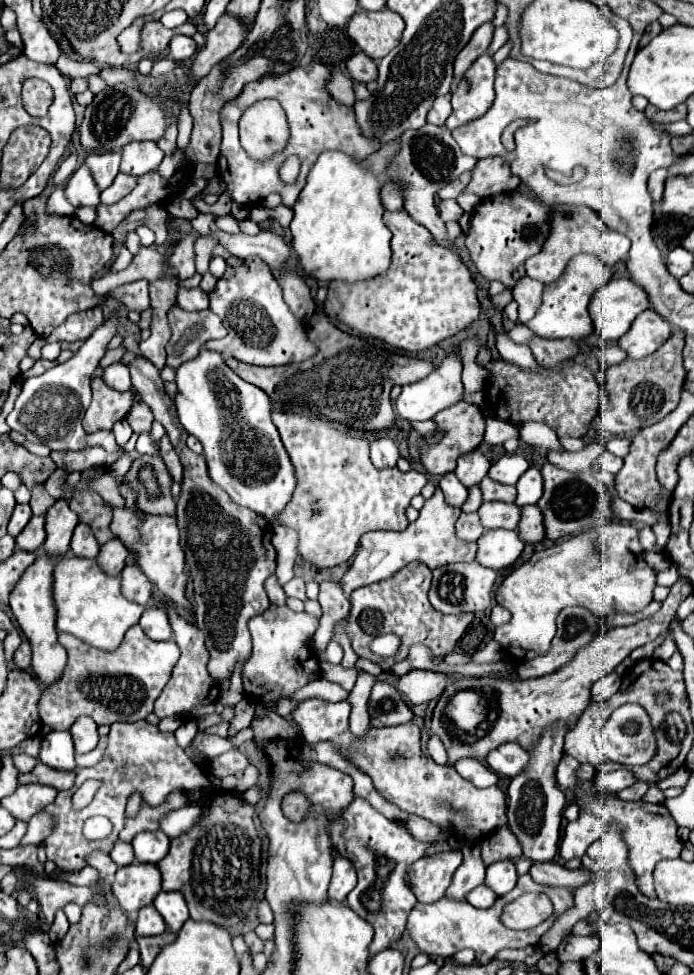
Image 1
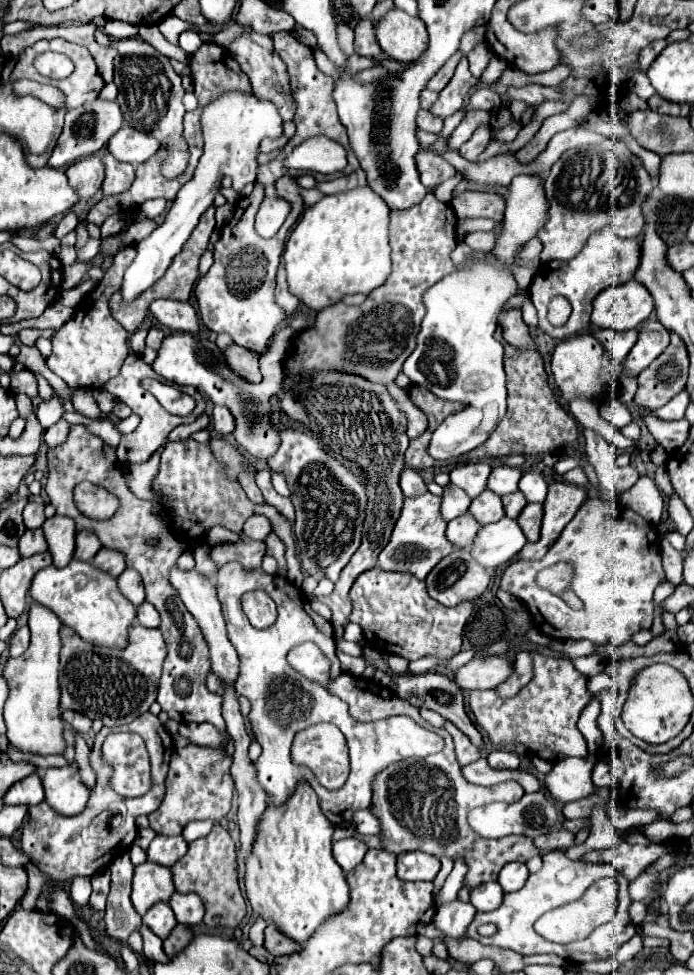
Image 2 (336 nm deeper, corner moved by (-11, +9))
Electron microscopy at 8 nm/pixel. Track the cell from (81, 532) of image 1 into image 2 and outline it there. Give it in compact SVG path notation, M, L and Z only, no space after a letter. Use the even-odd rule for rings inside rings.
M81 530L77 532L77 544L75 544L75 558L89 562L97 552L101 550L99 538L95 538L93 530Z

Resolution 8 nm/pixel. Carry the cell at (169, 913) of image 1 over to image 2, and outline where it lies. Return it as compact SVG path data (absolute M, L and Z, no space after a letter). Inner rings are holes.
M175 892L169 900L169 906L173 908L177 922L189 924L189 926L199 924L203 920L203 914L205 914L205 906L203 906L203 902L197 894L179 894L179 892Z

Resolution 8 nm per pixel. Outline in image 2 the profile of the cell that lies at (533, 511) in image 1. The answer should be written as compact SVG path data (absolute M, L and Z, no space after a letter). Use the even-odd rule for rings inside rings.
M527 504L523 508L523 512L519 514L517 522L519 522L519 526L525 532L529 542L537 542L539 540L541 520L543 520L543 504Z

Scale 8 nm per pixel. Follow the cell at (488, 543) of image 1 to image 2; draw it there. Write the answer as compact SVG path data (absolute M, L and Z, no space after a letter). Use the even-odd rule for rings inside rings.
M501 518L499 522L487 524L479 530L471 554L475 560L485 568L497 568L509 562L521 548L527 544L523 530L519 528L517 520Z

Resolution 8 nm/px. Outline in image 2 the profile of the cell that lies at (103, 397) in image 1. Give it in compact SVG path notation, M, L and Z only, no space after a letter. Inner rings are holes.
M131 352L131 354L125 358L125 362L123 362L121 372L103 386L103 390L111 392L119 402L127 404L135 414L141 416L141 422L139 422L137 430L131 432L131 434L125 434L125 436L121 438L119 446L117 446L117 456L119 456L119 460L121 460L121 462L127 462L127 464L147 462L147 458L151 458L151 454L157 452L157 450L165 444L169 432L171 432L175 426L179 426L179 424L189 424L189 422L193 422L197 416L201 416L201 414L205 412L205 396L199 394L197 390L191 390L191 396L193 396L195 402L197 402L197 406L195 406L195 410L191 412L191 416L173 416L173 414L169 414L169 412L155 400L155 396L149 394L149 392L141 386L141 380L143 380L143 378L159 378L159 376L155 374L155 370L153 370L151 366L147 366L147 364L143 362L143 358L141 358L139 354L133 354L133 352Z

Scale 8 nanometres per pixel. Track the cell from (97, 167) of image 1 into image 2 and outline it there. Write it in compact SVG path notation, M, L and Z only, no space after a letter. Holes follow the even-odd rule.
M101 154L87 156L87 158L71 164L65 172L67 172L69 184L77 190L77 194L83 200L89 200L91 196L97 194L97 190L103 184L103 178L105 178L103 158L101 158Z

